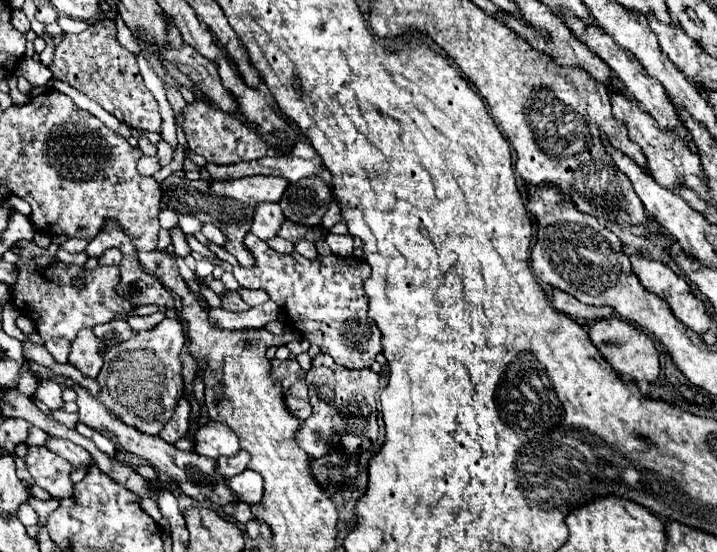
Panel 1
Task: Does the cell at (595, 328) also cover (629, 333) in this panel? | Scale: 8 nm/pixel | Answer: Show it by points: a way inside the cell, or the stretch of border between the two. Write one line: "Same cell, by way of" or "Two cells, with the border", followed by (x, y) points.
Same cell, by way of (612, 333)

